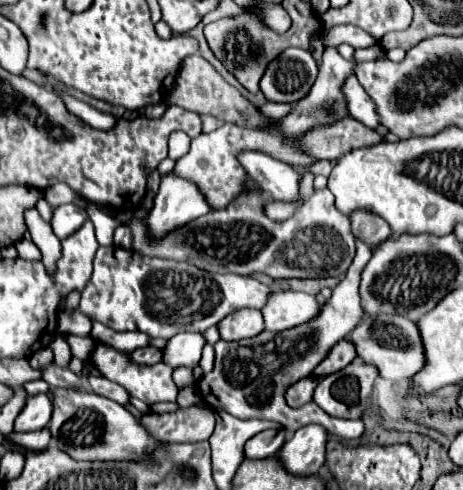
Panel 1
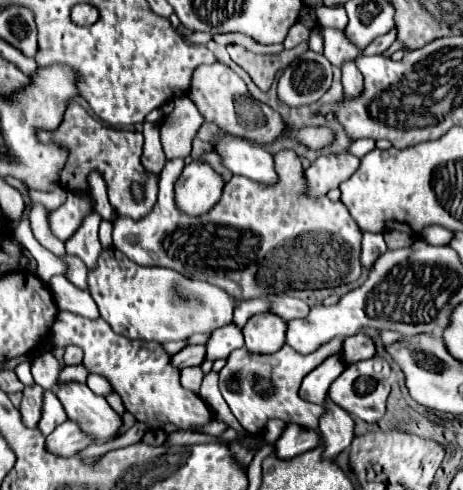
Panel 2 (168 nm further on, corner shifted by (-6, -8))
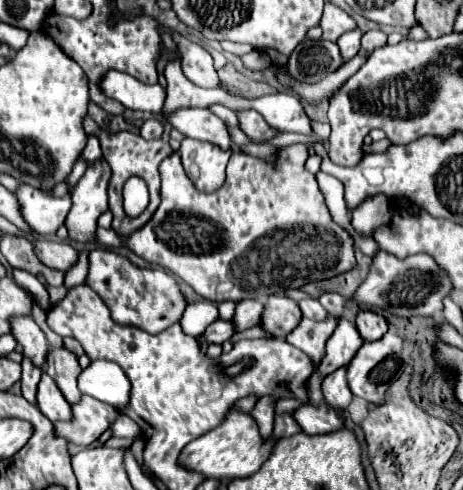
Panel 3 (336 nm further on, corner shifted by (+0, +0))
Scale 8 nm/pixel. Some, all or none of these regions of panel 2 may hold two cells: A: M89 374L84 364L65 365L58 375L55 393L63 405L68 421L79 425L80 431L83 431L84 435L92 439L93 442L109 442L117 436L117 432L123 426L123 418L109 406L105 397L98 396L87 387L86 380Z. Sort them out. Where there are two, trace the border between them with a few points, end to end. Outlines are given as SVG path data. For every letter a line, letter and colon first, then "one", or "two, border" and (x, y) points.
A: two, border (85, 383), (71, 380), (58, 384)

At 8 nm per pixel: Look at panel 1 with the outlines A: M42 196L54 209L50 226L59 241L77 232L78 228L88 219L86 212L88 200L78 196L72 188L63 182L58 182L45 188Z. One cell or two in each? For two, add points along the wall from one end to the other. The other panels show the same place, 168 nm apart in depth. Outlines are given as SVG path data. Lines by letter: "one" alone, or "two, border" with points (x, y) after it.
A: two, border (53, 208), (62, 203), (71, 202), (85, 209)

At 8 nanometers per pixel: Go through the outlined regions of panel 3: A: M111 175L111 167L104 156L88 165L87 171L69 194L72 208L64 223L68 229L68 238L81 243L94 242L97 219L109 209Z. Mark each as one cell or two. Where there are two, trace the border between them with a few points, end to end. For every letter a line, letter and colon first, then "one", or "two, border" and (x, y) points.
A: one

